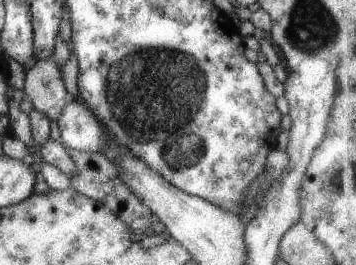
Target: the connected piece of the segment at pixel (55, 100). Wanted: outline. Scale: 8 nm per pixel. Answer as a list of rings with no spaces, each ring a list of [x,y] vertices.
[[[51,59],[35,61],[24,71],[23,98],[49,120],[58,120],[63,105],[70,99],[62,73]]]

